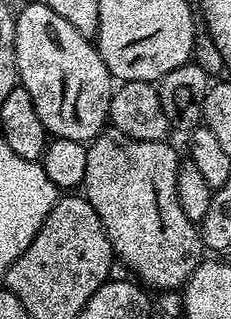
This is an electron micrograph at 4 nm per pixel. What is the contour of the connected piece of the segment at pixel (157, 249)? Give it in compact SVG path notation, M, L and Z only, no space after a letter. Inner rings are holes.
M108 125L88 146L81 188L93 209L97 209L97 217L101 217L101 225L107 231L114 258L123 263L140 284L148 288L156 287L155 291L159 293L179 291L205 259L200 228L189 221L177 193L181 155L169 144L167 141L137 141Z

